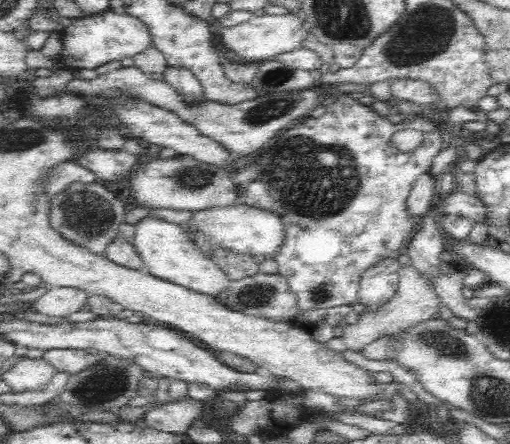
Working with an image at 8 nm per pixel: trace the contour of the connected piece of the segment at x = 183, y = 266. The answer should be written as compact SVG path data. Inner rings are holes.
M157 217L142 218L134 224L134 239L130 243L144 263L145 272L155 278L219 299L229 286L226 274L197 248L182 225Z

